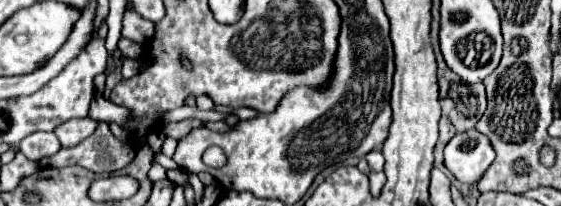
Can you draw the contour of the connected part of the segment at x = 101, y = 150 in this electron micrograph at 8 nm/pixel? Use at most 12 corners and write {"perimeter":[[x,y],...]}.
{"perimeter":[[107,123],[77,147],[61,147],[41,167],[79,165],[113,173],[135,159]]}

